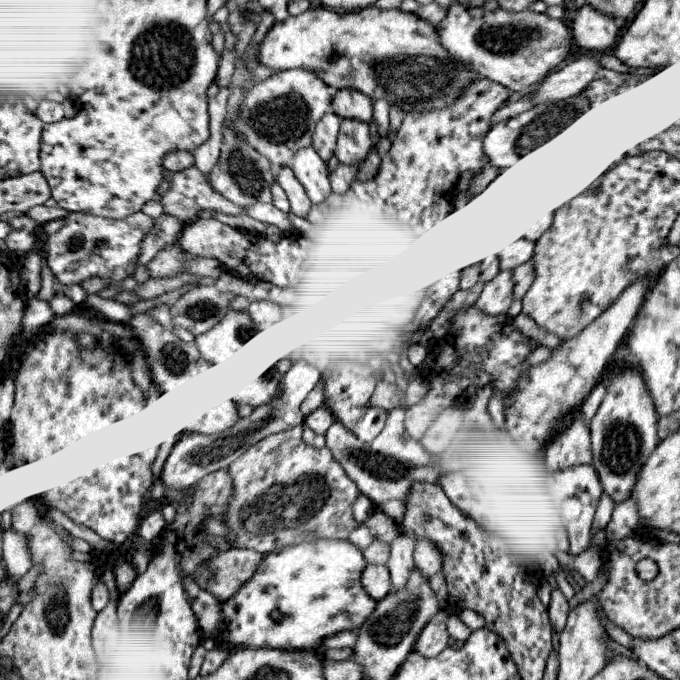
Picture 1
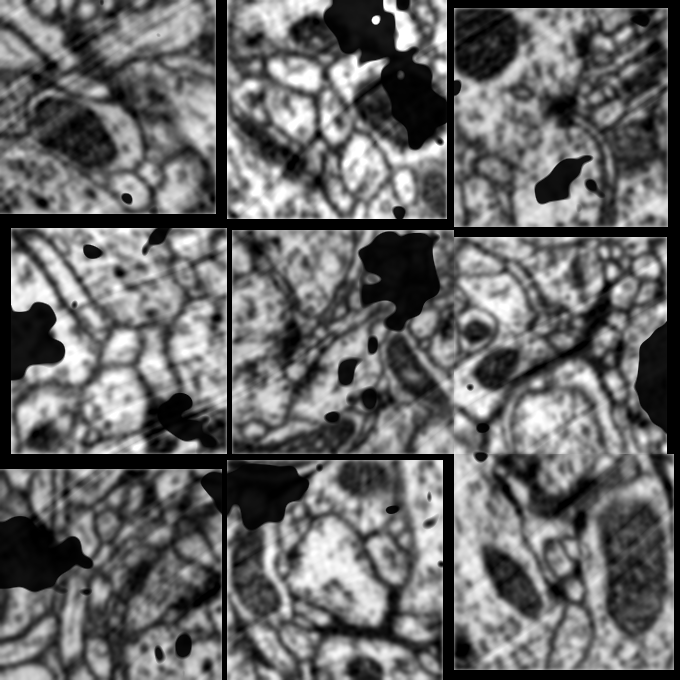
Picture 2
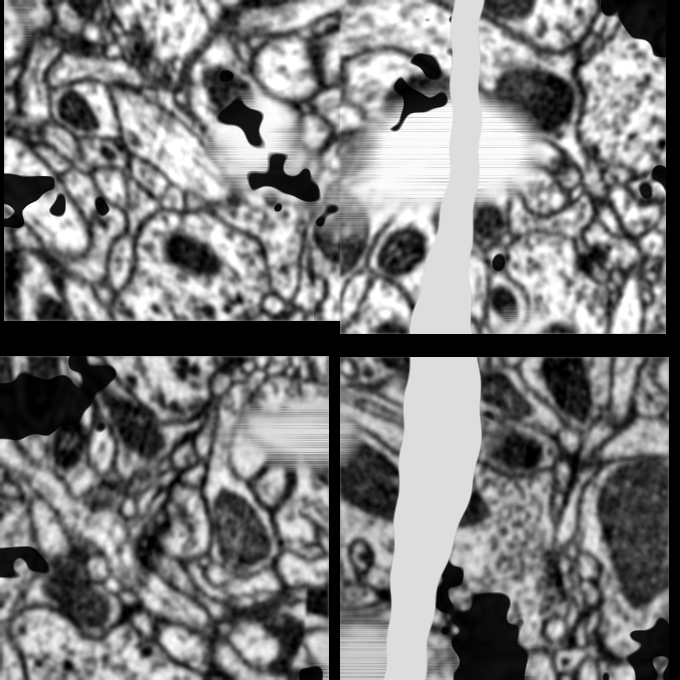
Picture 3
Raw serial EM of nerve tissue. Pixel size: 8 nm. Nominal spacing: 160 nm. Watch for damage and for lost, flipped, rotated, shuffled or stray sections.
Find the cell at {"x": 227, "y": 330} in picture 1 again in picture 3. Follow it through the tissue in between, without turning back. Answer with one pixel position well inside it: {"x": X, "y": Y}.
{"x": 405, "y": 248}

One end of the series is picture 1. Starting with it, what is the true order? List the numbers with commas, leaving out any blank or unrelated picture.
1, 2, 3

